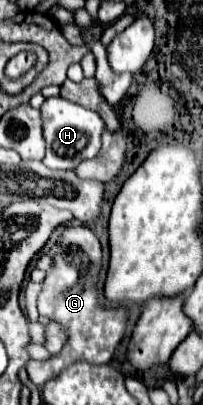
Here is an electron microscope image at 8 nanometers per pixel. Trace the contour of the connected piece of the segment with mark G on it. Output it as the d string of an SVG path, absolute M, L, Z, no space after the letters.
M87 225L63 227L61 233L61 253L53 257L53 267L47 271L47 277L41 283L41 291L37 297L37 309L49 321L59 323L65 329L67 341L57 355L51 355L47 361L29 361L27 373L31 381L41 387L47 379L63 371L67 365L75 361L89 361L95 365L109 363L117 345L125 333L127 313L123 309L101 309L97 305L97 275L101 271L101 245L95 233Z

